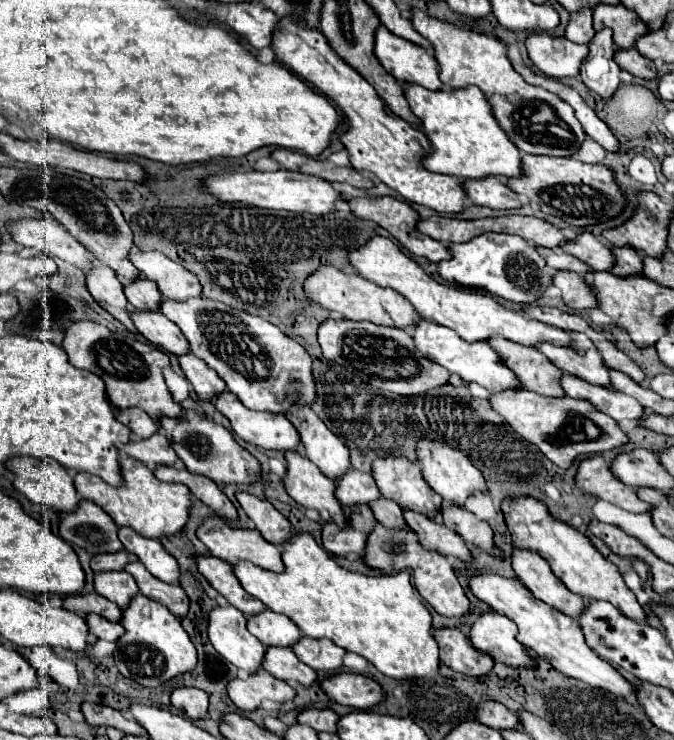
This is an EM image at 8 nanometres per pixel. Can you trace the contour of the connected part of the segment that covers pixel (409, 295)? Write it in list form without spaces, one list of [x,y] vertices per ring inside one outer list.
[[[372,237],[362,249],[350,251],[348,259],[350,259],[350,265],[362,277],[366,277],[368,281],[372,281],[380,287],[392,287],[402,297],[406,297],[424,319],[432,319],[444,327],[454,329],[464,341],[474,343],[474,341],[488,341],[492,337],[504,337],[504,339],[524,345],[524,347],[536,347],[540,343],[552,343],[552,345],[560,345],[560,347],[572,345],[572,337],[566,331],[546,325],[546,323],[540,323],[532,317],[526,317],[520,311],[506,309],[490,293],[458,289],[458,287],[448,287],[448,285],[438,283],[412,257],[404,255],[386,237]]]

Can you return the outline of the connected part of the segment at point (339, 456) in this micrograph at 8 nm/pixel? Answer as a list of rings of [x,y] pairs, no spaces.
[[[298,405],[298,409],[290,409],[290,413],[284,415],[296,427],[308,459],[328,479],[338,479],[346,469],[350,469],[346,445],[334,433],[330,433],[330,429],[326,429],[310,407]]]

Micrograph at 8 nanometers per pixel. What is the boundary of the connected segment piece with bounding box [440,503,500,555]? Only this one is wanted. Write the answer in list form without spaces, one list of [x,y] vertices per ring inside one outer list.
[[[442,503],[440,507],[442,521],[448,529],[456,531],[468,545],[476,545],[492,555],[500,555],[498,549],[492,543],[492,529],[486,521],[478,519],[474,513],[470,513],[464,505],[454,503]]]

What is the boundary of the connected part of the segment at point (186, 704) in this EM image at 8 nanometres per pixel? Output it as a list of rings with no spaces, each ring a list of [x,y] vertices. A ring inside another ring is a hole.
[[[178,687],[170,695],[170,703],[186,717],[198,719],[208,711],[208,695],[202,689]]]

